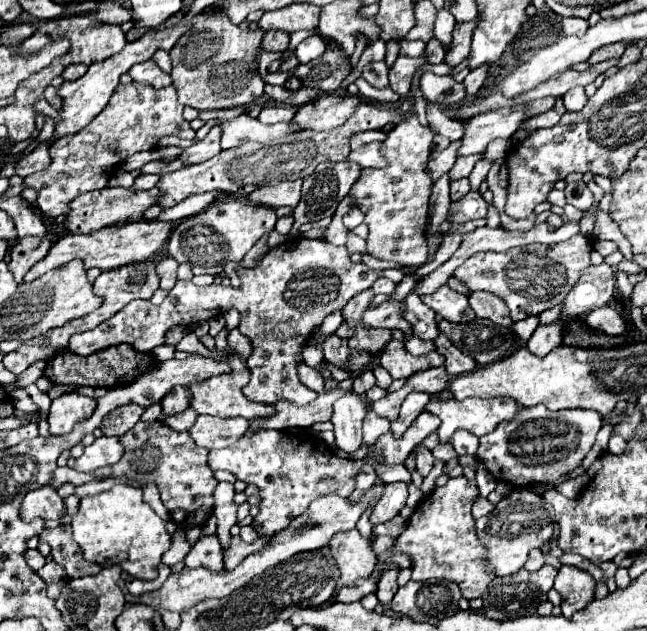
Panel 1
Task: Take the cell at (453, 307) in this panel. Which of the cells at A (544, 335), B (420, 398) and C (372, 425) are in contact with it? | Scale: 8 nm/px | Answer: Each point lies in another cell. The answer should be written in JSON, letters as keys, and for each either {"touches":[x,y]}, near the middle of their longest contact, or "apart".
{"A":"apart","B":"apart","C":"apart"}

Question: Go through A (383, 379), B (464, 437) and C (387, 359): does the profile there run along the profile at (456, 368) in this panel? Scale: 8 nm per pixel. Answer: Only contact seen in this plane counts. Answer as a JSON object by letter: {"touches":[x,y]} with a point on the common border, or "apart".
{"A":"apart","B":"apart","C":{"touches":[441,354]}}

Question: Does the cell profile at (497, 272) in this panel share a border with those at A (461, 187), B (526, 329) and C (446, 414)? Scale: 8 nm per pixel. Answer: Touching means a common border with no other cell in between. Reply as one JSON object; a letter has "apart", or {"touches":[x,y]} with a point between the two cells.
{"A":"apart","B":{"touches":[524,318]},"C":"apart"}

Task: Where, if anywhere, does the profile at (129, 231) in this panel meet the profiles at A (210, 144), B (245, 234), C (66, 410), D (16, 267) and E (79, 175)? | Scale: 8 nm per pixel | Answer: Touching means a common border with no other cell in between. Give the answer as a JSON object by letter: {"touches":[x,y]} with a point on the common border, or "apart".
{"A":"apart","B":{"touches":[169,237]},"C":"apart","D":{"touches":[38,262]},"E":"apart"}

